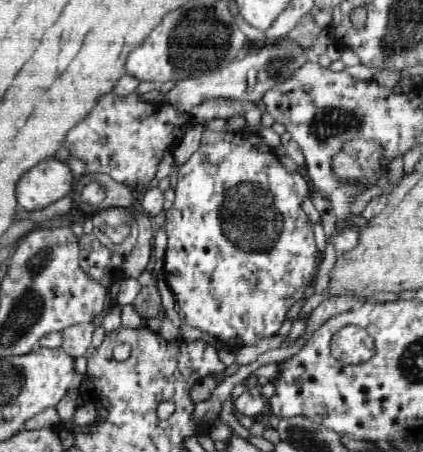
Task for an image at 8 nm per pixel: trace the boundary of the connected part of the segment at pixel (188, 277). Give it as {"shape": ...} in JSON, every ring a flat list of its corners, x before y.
{"shape":[[206,129,199,149,180,166,177,179,175,200,171,208,166,211,167,249,163,257,162,272,172,294,176,296,180,310,184,313,184,322,208,334,214,334,215,338,221,341,222,347,229,348,233,352,240,350,243,346,252,346,261,338,274,336,278,328,282,326,286,312,303,296,309,277,316,267,314,262,316,262,318,248,314,237,314,225,302,209,302,201,310,195,308,184,300,173,288,172,288,169,284,168,274,148,264,142,258,132,248,130,213,132]]}

